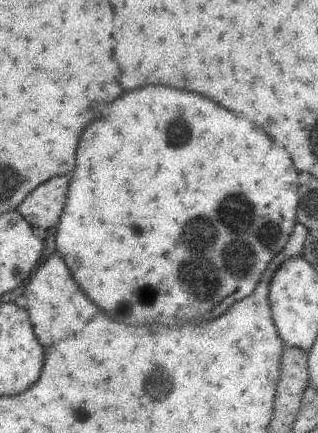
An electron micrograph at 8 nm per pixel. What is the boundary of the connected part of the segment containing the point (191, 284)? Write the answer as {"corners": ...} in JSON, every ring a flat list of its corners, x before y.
{"corners":[[147,86,143,90,135,90,135,92,129,92,125,94,123,98,115,100,111,104,111,110,109,110,109,118,105,120,95,120,92,121,93,124,83,132,81,136,81,142,79,142,79,148,77,148,77,168,75,172,71,174,71,182,69,182,69,192,67,192,67,204,63,208,63,214,61,214,61,222,57,224,57,242,55,244,56,252,59,253,59,256,65,260,65,264,69,266,71,270,71,276,73,280,79,284,79,288,85,292,85,296,95,302,103,312,111,314,113,322,125,322,125,324,165,324,165,326,183,326,185,322,207,322,207,320,213,320,219,318,219,314,227,312,237,301,247,298,250,294,253,294,253,291,256,289,256,286,259,284,261,277,264,275,264,272,267,270,269,263,285,248,287,241,289,240,291,231,295,226,297,220,297,207,298,207,298,188,299,185,299,174,289,158,289,154,273,144,271,138,267,138,265,134,261,134,257,128,253,128,253,124,249,120,245,120,243,116,235,116,233,112,225,110,225,108,219,108,213,100,207,100,207,98,201,98,199,94,189,94,189,92,179,92,179,90,173,90,173,88,165,88,165,86]]}

